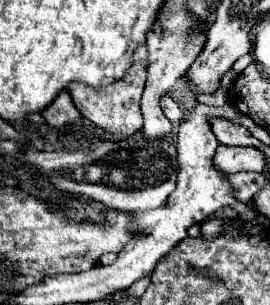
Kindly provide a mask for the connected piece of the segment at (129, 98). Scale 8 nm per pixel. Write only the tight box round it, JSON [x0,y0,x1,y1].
[68,43,146,137]

